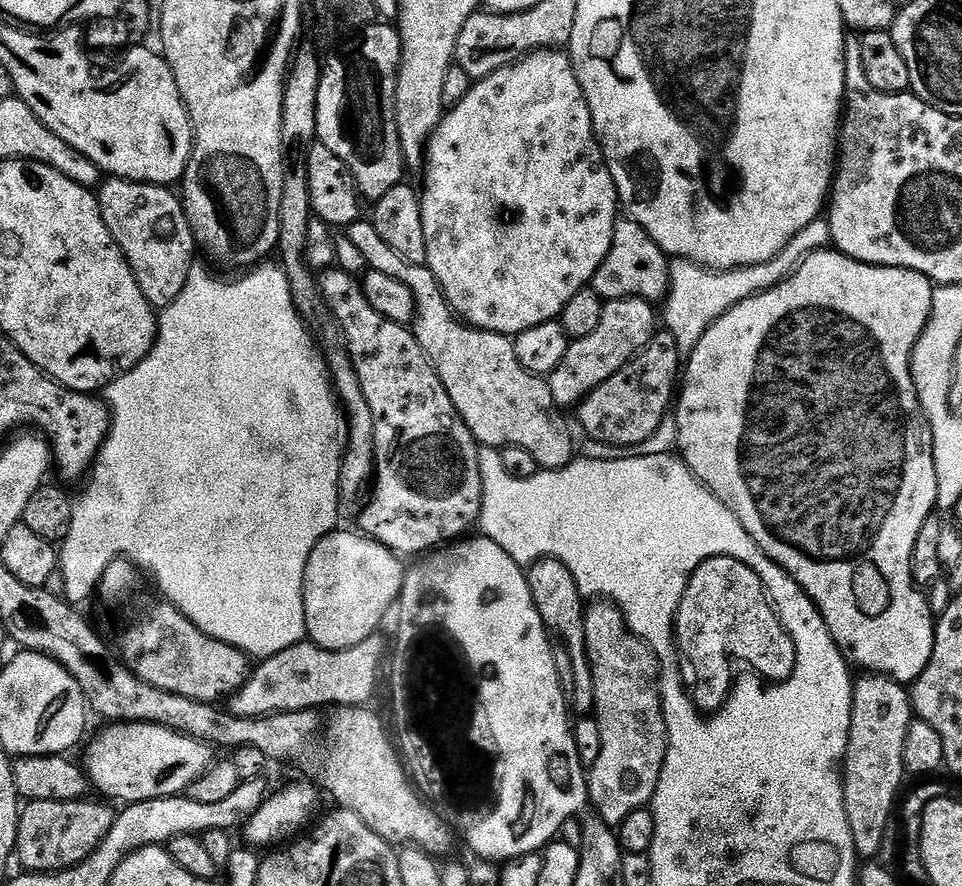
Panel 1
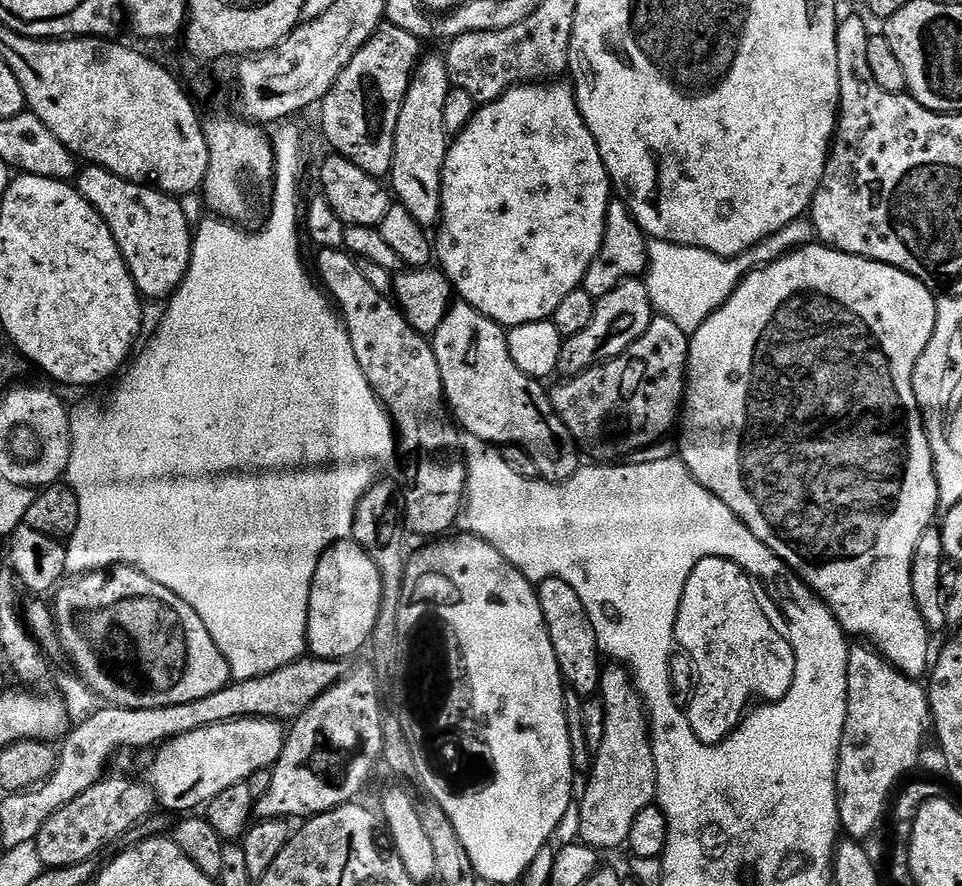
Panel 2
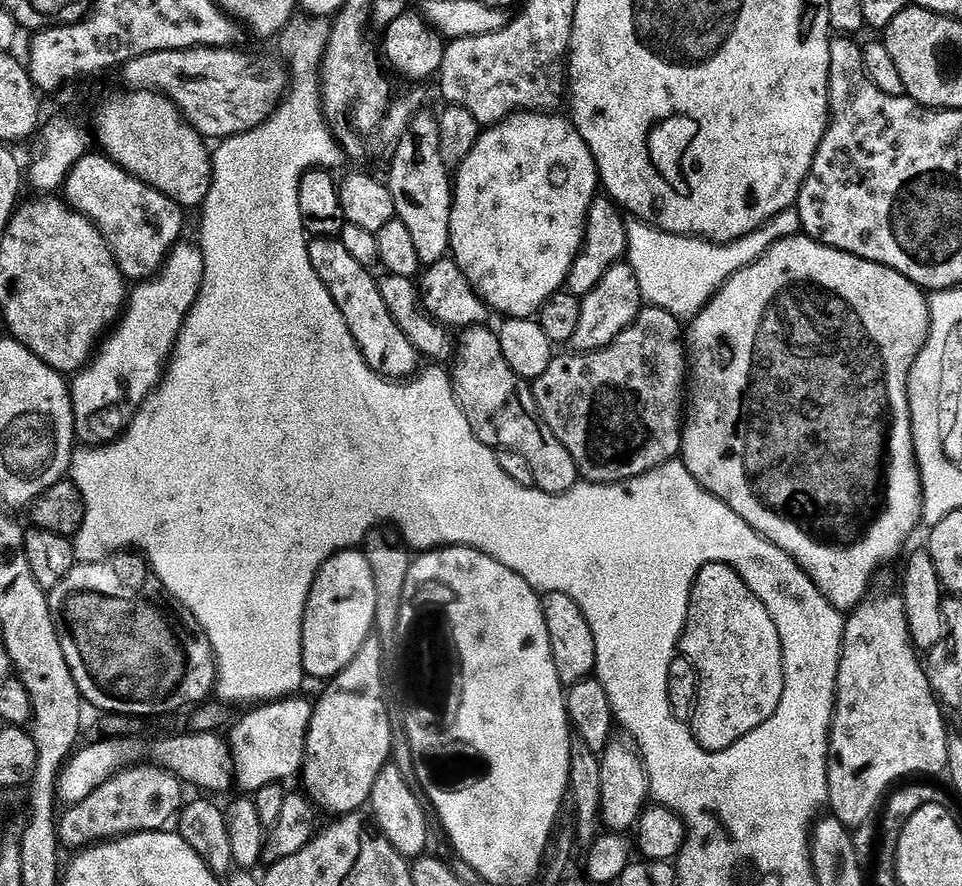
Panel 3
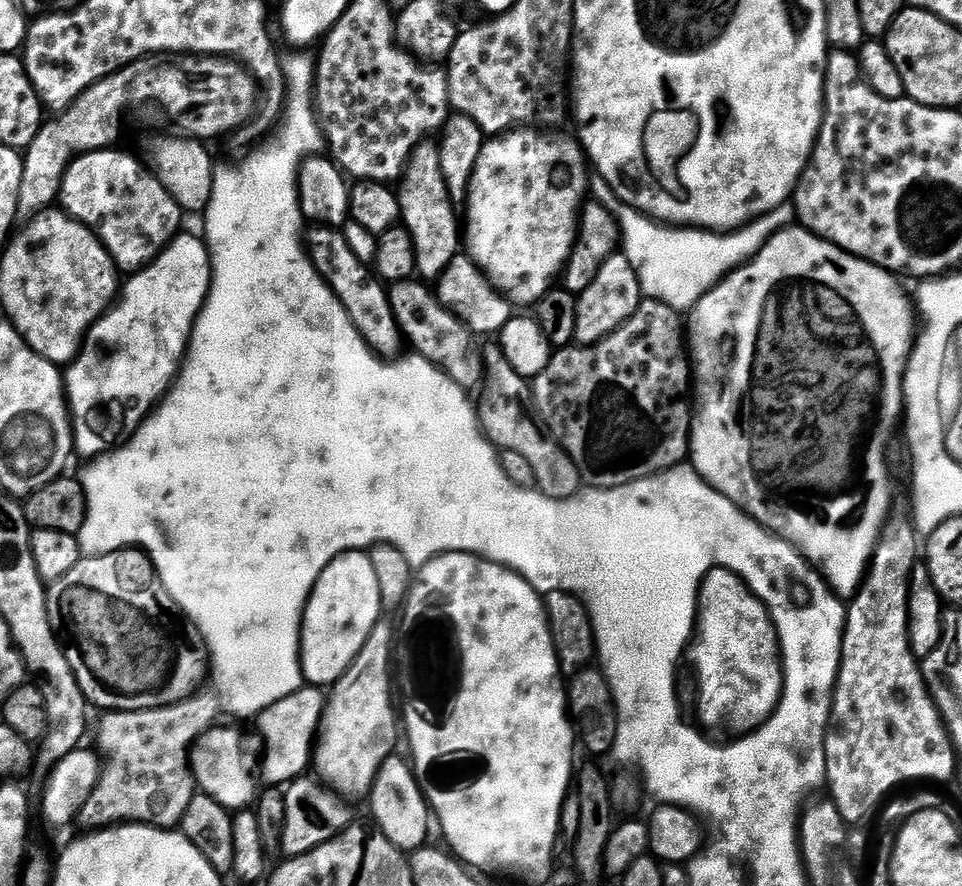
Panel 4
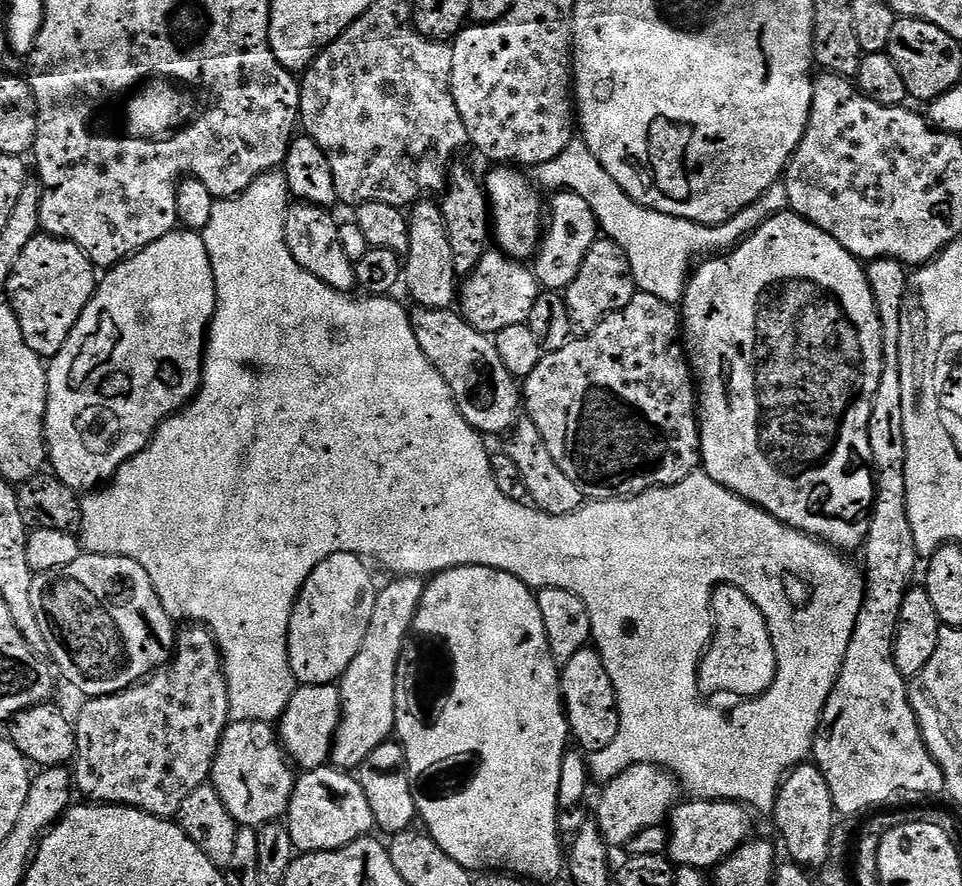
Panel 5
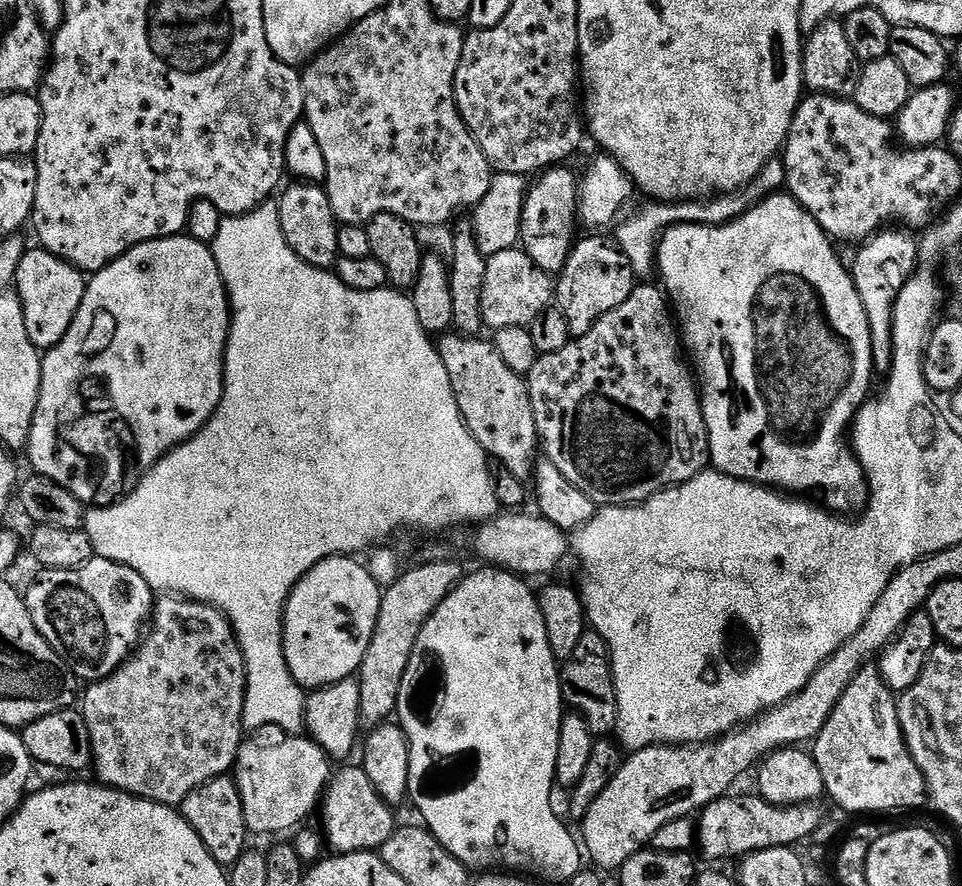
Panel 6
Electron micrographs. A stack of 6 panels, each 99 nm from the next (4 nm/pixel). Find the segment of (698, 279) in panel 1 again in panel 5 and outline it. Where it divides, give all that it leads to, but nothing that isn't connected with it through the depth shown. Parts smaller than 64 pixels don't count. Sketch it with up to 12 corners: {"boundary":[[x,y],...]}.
{"boundary":[[582,138],[535,165],[586,198],[637,289],[684,299],[695,256],[724,254],[780,212],[783,182],[721,224],[634,202]]}

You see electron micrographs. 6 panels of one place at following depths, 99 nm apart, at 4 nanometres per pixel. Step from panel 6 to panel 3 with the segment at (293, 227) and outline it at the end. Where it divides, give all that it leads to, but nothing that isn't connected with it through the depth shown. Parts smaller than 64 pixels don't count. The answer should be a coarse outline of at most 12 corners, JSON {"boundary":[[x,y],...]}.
{"boundary":[[339,238],[309,239],[322,278],[364,361],[393,382],[422,357],[398,330],[379,279]]}

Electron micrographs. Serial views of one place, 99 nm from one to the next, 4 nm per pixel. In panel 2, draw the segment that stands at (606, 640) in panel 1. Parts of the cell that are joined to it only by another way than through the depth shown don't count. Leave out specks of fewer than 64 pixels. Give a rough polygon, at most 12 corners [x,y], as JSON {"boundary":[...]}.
{"boundary":[[601,671],[606,734],[578,800],[579,843],[623,849],[656,799],[644,697]]}

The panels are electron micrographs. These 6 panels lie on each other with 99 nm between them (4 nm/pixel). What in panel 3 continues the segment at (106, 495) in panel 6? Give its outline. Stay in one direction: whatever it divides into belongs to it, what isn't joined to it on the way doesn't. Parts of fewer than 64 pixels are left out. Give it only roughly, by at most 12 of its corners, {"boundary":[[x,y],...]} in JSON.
{"boundary":[[177,243],[70,391],[81,445],[119,440],[204,281]]}

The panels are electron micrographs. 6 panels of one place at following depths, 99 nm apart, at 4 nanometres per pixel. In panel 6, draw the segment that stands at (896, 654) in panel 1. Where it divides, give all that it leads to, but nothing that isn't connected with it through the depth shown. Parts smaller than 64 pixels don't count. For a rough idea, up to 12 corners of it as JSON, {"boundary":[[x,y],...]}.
{"boundary":[[791,194],[676,224],[711,467],[858,514],[870,322]]}

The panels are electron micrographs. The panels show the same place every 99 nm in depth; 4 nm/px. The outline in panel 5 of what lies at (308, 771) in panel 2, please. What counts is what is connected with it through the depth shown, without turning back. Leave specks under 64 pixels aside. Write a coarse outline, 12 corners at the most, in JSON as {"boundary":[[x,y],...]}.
{"boundary":[[392,578],[338,681],[331,763],[358,770],[396,730],[395,680],[426,584]]}

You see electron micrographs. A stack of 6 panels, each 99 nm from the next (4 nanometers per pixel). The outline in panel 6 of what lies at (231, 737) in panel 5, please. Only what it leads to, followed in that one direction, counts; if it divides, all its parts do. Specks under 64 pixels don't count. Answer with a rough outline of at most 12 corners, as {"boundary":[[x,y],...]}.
{"boundary":[[269,724],[240,741],[249,833],[299,829],[333,761]]}

